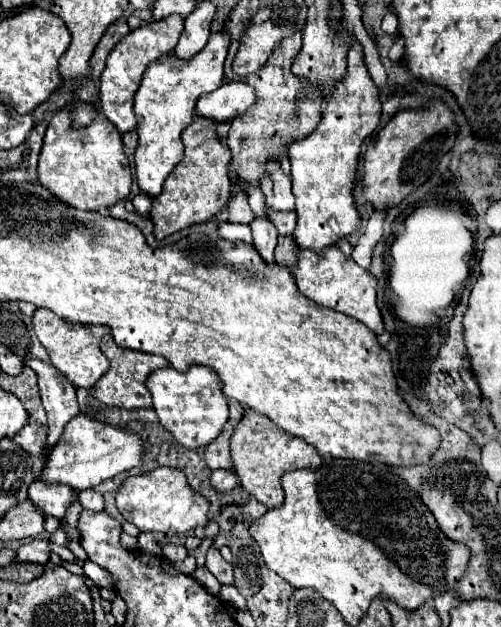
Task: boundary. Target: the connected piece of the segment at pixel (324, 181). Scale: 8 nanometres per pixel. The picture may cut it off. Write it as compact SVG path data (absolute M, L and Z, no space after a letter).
M354 42L348 52L348 72L344 82L334 88L320 124L312 134L288 148L292 164L292 194L296 196L298 214L292 236L298 250L324 250L360 228L360 212L354 202L358 156L362 142L376 130L380 112L378 88L366 70L362 46Z

